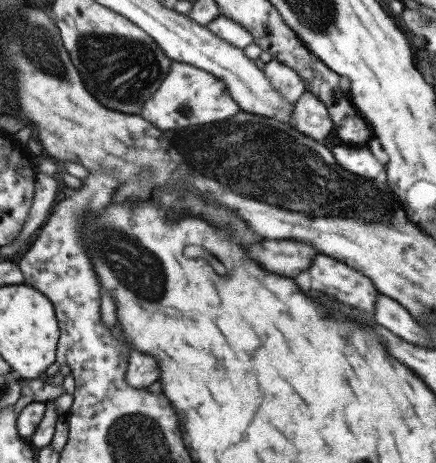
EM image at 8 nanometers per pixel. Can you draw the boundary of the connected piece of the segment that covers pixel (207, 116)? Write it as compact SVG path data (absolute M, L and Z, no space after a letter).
M173 61L167 77L163 78L159 89L143 104L139 116L163 132L187 126L214 124L238 114L239 111L239 106L229 97L221 80L205 70Z

